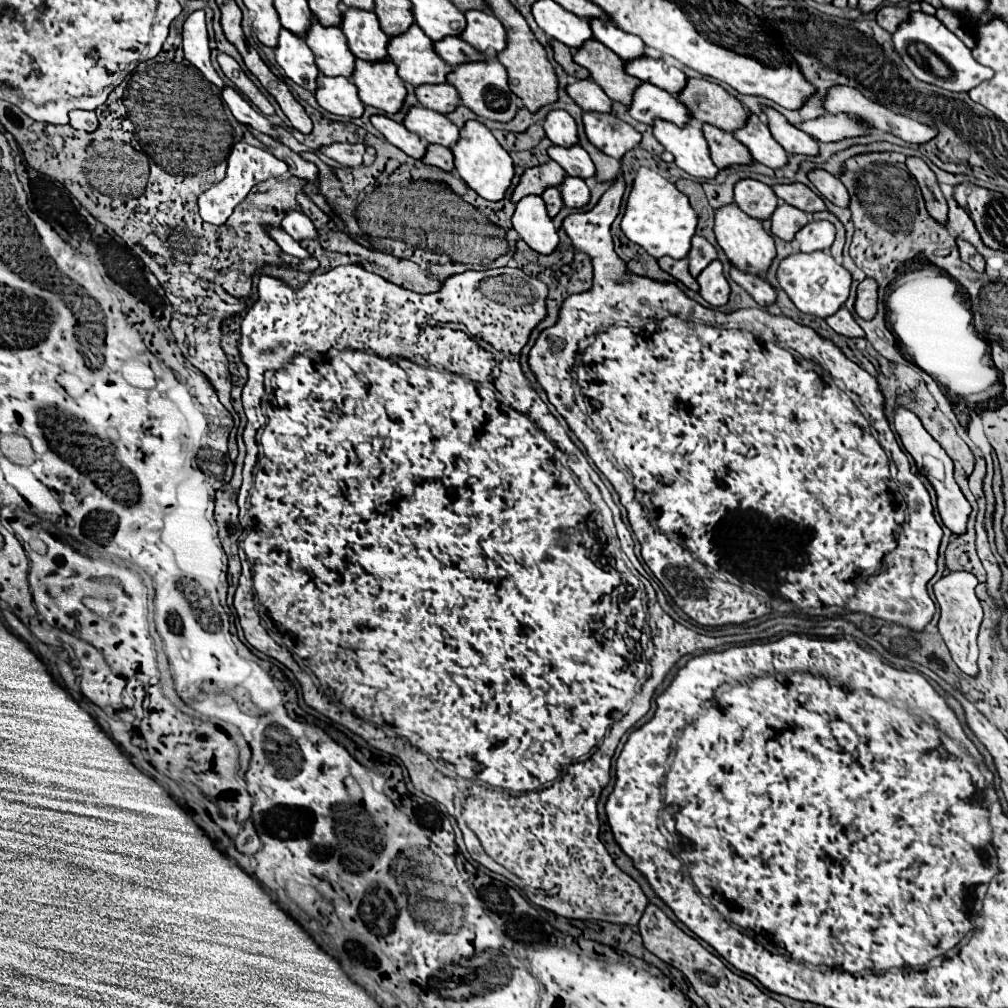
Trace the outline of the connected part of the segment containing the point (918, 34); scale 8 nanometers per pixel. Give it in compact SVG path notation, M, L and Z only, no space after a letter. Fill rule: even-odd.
M911 11L909 17L907 17L905 21L901 21L901 25L899 25L897 31L891 35L891 39L893 39L895 51L899 53L899 57L903 59L903 63L911 69L911 73L913 73L917 79L921 79L921 81L925 81L925 83L931 83L931 85L937 85L937 87L943 87L943 89L947 89L947 91L969 91L969 89L973 89L975 85L979 85L981 81L985 81L985 79L989 79L989 77L993 75L991 69L979 65L979 63L973 59L969 47L967 47L953 31L949 31L935 15L927 15L927 13L923 13L923 11ZM919 43L923 43L941 63L945 63L945 67L949 69L949 75L947 75L947 77L935 75L935 73L931 71L929 63L923 61L923 57L919 57L919 53L917 53L917 45L919 45Z

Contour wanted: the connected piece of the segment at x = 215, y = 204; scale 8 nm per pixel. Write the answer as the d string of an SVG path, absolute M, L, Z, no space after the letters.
M237 143L231 149L231 153L227 157L227 165L229 167L227 167L225 179L199 195L199 215L203 217L203 221L213 223L213 225L223 225L227 221L227 217L231 215L231 211L237 207L237 203L241 203L249 195L251 187L255 187L257 183L267 181L271 177L279 177L279 175L287 173L285 161L279 161L269 151L247 145L247 143Z

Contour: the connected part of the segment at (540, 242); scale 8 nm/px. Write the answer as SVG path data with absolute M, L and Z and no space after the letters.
M539 195L523 197L517 203L511 223L513 223L515 231L519 233L519 237L537 253L549 255L559 243L557 231L551 225L551 217Z

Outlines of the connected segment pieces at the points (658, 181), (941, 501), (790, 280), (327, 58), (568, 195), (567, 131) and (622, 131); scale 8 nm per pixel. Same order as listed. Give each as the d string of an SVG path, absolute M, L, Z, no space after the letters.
M639 167L633 173L633 185L627 199L627 207L621 219L621 229L639 247L643 247L655 259L669 255L673 259L687 257L691 249L691 237L697 227L697 213L691 209L689 199L673 183L663 179L649 167Z
M897 409L895 411L895 417L893 417L893 429L899 433L905 449L911 453L911 457L915 459L915 465L917 469L921 471L921 475L925 475L929 479L929 483L933 485L935 493L937 493L937 507L939 507L939 513L941 513L941 519L943 523L957 535L965 533L965 525L967 525L967 517L971 513L971 505L969 501L965 499L965 495L961 493L959 485L955 483L955 477L953 477L953 461L947 457L945 449L927 433L927 429L923 429L921 425L921 419L907 411L907 409Z
M799 251L787 255L785 259L781 259L777 267L777 281L799 311L823 319L835 313L847 301L851 289L851 273L843 265L839 265L829 251L813 251L813 253Z
M313 19L305 33L305 41L313 51L321 73L329 77L349 77L355 55L347 49L347 41L343 41L343 31L339 27L323 27L317 19Z
M565 177L563 183L559 185L559 191L567 207L579 209L589 201L589 187L579 177Z
M553 109L543 119L543 127L547 137L561 147L569 147L577 143L577 125L563 109Z
M583 113L583 125L589 141L615 159L621 159L641 141L641 133L611 113Z

